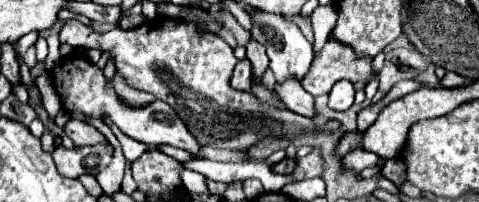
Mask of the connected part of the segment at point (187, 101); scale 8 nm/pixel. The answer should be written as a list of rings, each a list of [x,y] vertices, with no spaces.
[[[155,17],[137,29],[113,29],[103,35],[95,33],[77,19],[67,19],[61,27],[59,39],[61,43],[69,43],[73,47],[99,47],[109,51],[111,57],[115,57],[117,71],[121,71],[133,87],[143,89],[171,105],[199,145],[247,151],[261,141],[281,141],[295,137],[317,139],[331,135],[341,127],[341,121],[337,119],[329,119],[317,127],[311,117],[297,115],[285,107],[267,105],[257,99],[253,91],[237,91],[231,87],[229,79],[233,75],[233,67],[237,65],[233,49],[219,35],[201,35],[197,27],[181,23],[181,19]]]

